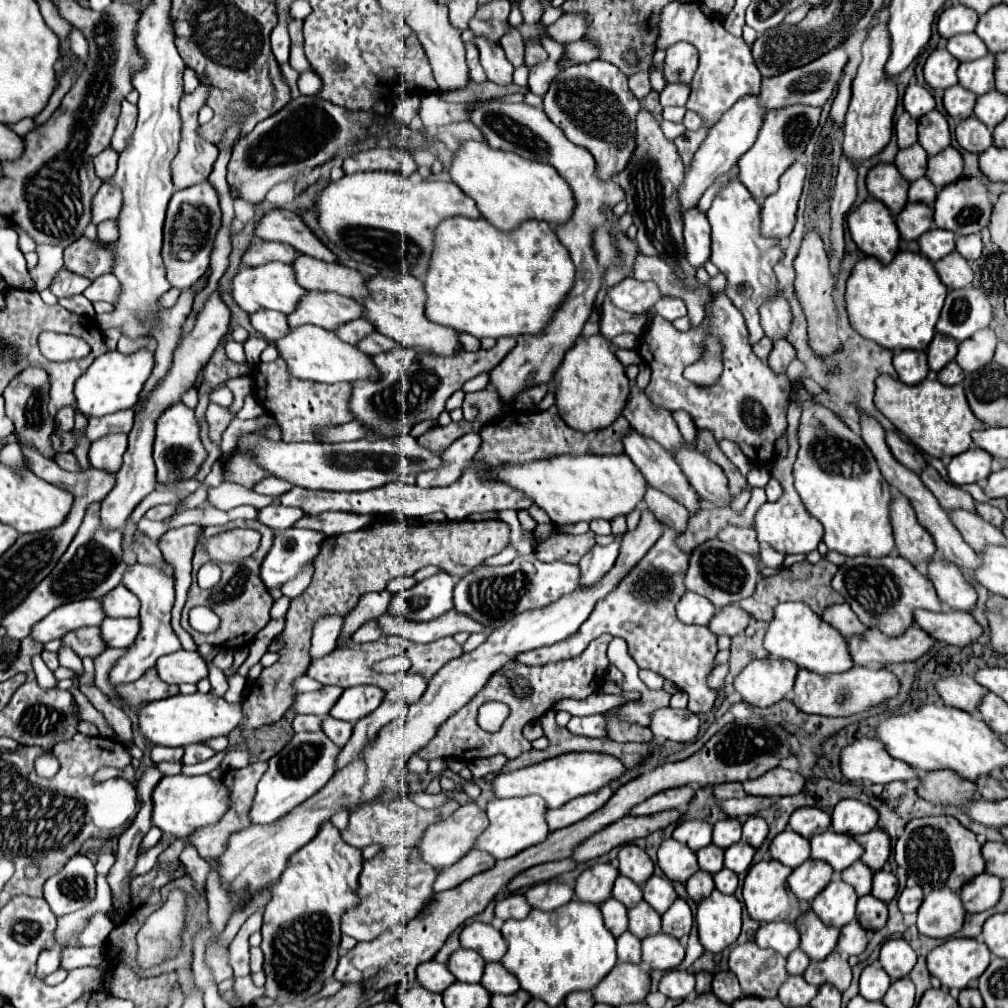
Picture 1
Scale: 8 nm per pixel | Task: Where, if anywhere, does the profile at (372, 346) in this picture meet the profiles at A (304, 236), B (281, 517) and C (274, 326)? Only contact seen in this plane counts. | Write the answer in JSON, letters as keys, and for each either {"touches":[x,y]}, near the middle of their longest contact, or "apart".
{"A":"apart","B":"apart","C":"apart"}

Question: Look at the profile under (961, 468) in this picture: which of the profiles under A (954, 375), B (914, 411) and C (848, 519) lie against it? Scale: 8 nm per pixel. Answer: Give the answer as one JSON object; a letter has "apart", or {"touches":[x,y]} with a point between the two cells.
{"A":"apart","B":{"touches":[962,452]},"C":"apart"}

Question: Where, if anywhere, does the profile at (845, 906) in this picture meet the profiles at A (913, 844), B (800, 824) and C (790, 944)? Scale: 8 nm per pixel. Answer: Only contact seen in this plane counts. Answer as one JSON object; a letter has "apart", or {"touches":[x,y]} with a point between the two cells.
{"A":"apart","B":"apart","C":"apart"}

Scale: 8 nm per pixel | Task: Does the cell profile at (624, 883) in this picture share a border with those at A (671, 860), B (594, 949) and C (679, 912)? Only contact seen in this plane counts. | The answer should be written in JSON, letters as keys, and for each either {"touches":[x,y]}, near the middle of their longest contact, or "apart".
{"A":"apart","B":"apart","C":"apart"}

